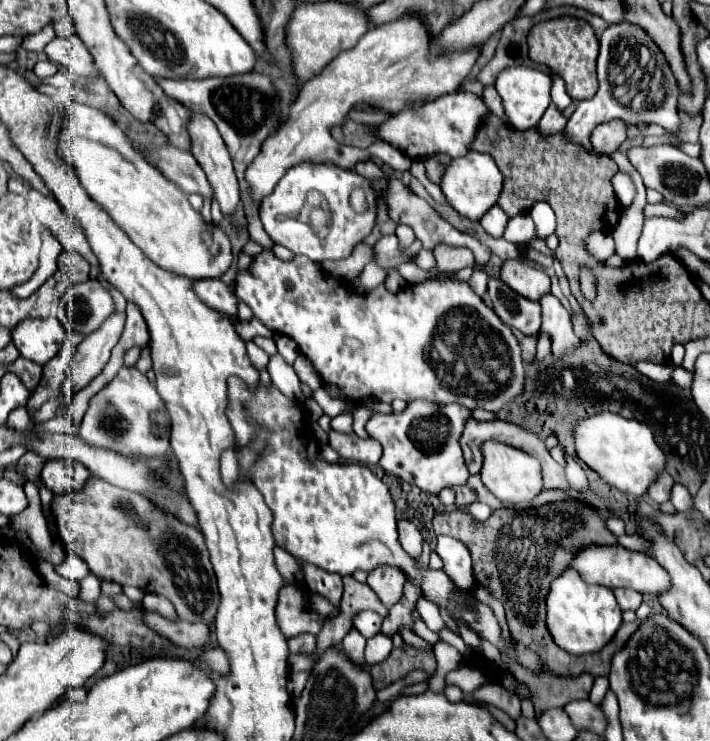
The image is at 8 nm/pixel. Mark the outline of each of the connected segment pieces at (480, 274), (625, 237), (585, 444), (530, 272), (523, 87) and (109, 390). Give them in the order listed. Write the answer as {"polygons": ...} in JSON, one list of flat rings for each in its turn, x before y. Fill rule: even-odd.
{"polygons":[[[476,269,470,279,469,285,479,295,483,296,487,291,489,276,483,269]],[[619,151,610,155,616,162,618,168,622,172,628,173,636,187,635,200,631,206,627,206,621,214,621,220,617,224,617,228,611,232,613,240,615,240,615,252,625,260,635,260,637,258,637,242,641,236,641,228,643,228,643,206,647,204,646,188,641,181,638,171,629,162,627,157]],[[601,412,581,420,573,432,577,438,577,456,619,492,639,498,647,494,649,486,657,482,659,474,667,470,667,456,655,442,647,424,627,420,615,412]],[[505,260,501,266,501,280,511,286,517,294,539,300,543,294,549,292,549,276,539,268,533,268,519,260]],[[511,66,505,68,495,82,495,88,499,92,499,96,503,98,503,106,505,106,505,114,509,116,509,122,515,130,529,130,535,128,537,122,541,120,543,112,547,110,547,106,551,104,551,76,535,70,535,68,527,68,527,66]],[[123,366,117,376,89,400,89,408,79,424,77,436,89,446,107,448,131,460,159,458,169,450,169,434,155,434,151,414,157,412,167,412,167,408,155,386,137,368]]]}

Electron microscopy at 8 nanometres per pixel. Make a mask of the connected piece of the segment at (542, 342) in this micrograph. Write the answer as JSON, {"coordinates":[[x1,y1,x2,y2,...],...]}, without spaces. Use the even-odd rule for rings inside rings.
{"coordinates":[[540,333,536,345,535,360,541,362,545,357,551,354,551,340,548,334]]}

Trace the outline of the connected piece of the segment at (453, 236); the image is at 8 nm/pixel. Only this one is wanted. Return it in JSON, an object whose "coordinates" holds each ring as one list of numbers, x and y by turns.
{"coordinates":[[391,180,391,182,375,182,373,188,377,190,377,194,385,194,385,200,389,204,389,214,395,222,401,222,401,224,409,224,413,230,415,230,415,236,423,242,423,248,427,250,433,250,435,244,449,244,449,246,465,246,465,248,471,248,473,254,475,254,475,260,477,264,487,264,489,260,489,248,483,246,481,242,477,242,473,236,465,234,465,232,459,232,457,228,453,228,449,222,445,222,423,198,415,196,407,186,403,186,401,180]]}

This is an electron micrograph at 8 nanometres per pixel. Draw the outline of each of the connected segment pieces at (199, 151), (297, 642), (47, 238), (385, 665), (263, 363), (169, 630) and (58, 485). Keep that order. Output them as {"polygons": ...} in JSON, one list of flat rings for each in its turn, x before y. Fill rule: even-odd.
{"polygons":[[[191,112,191,118,187,122,187,132,189,132,189,138,191,138,191,154,195,156,195,160,201,164,201,168,205,170,211,186,213,186,213,192,215,192,215,200,219,202,221,206,221,212,223,214,231,214,235,212,237,204,239,204,239,182,237,182,237,176,233,172,233,164,231,164,231,158,229,158,229,152,227,152,227,146,221,138,221,134,217,132,217,126,215,122,211,122,205,114,201,112]],[[297,634,297,636,293,636,293,638,289,638,287,640,287,644,289,644,289,650,291,652,313,652,315,650,315,636,313,634]],[[42,227,42,247,39,254,38,268,26,283,15,286,11,292,17,298,27,298,35,292,57,269,57,258,62,246,45,227]],[[403,644,401,648,393,648,387,660,371,666,371,680,375,690,383,690,389,684,405,678,413,670,423,670,433,674,437,670,437,660,431,650,419,650,411,644]],[[247,342,247,352,249,352,249,358,253,362,253,366,261,372,263,368,267,368,267,362,269,362,269,356,265,352,261,352,261,348,257,348,253,342]],[[147,612,145,622,153,630,157,630,159,634,163,634,165,638,169,638,171,642,175,642,183,648,203,648,211,640,209,626,203,622,199,622,199,624,191,624,191,622,183,622,183,620,171,622,155,612]],[[49,460,45,468,41,470,41,480,45,488,49,488,53,494,65,494,71,490,79,490,85,486,85,482,91,478,91,472,87,466,75,460]]]}

